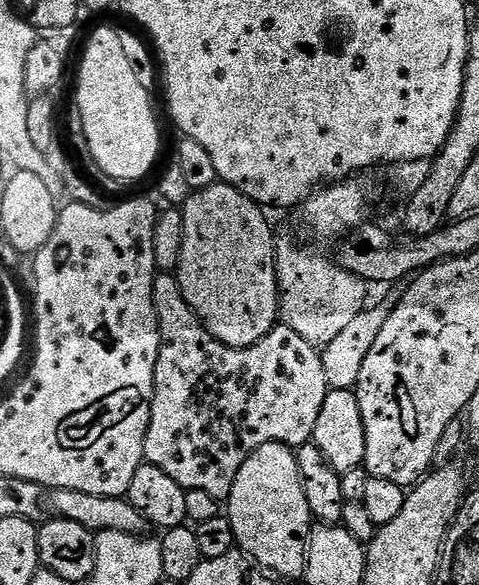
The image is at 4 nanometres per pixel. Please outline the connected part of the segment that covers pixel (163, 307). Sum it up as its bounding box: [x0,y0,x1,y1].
[143,275,329,499]

